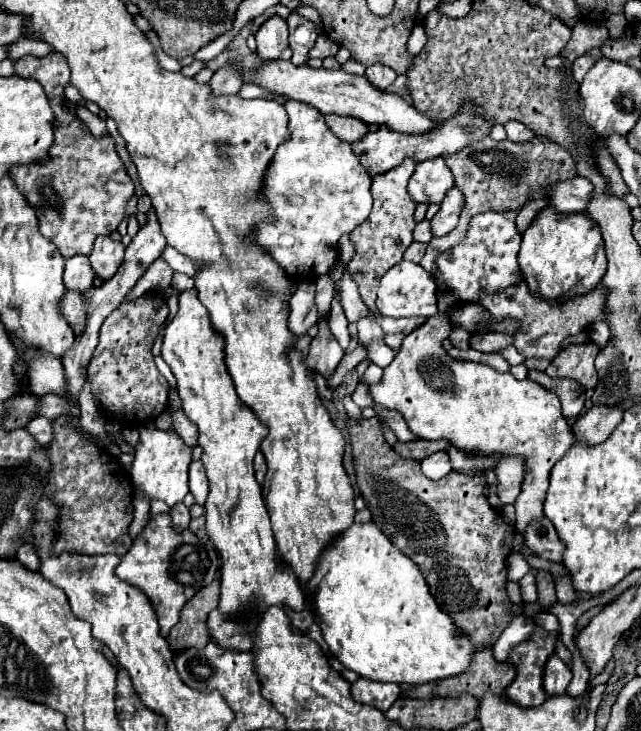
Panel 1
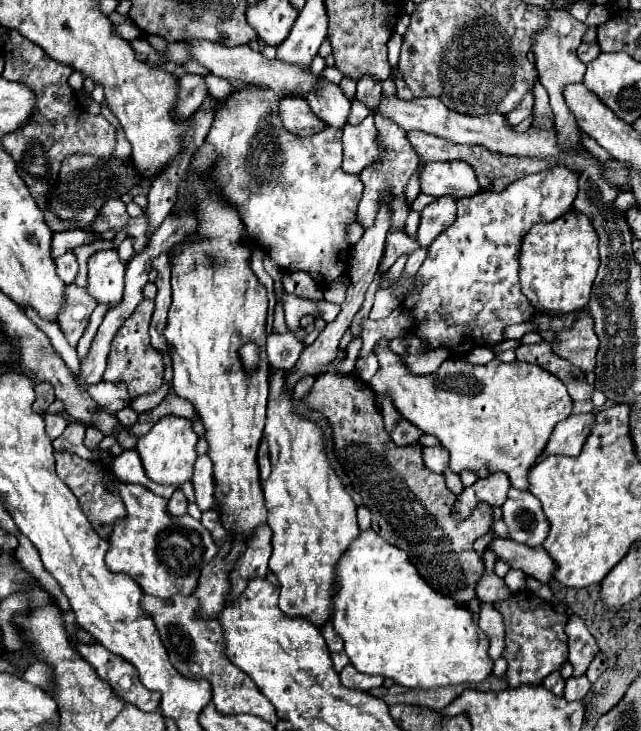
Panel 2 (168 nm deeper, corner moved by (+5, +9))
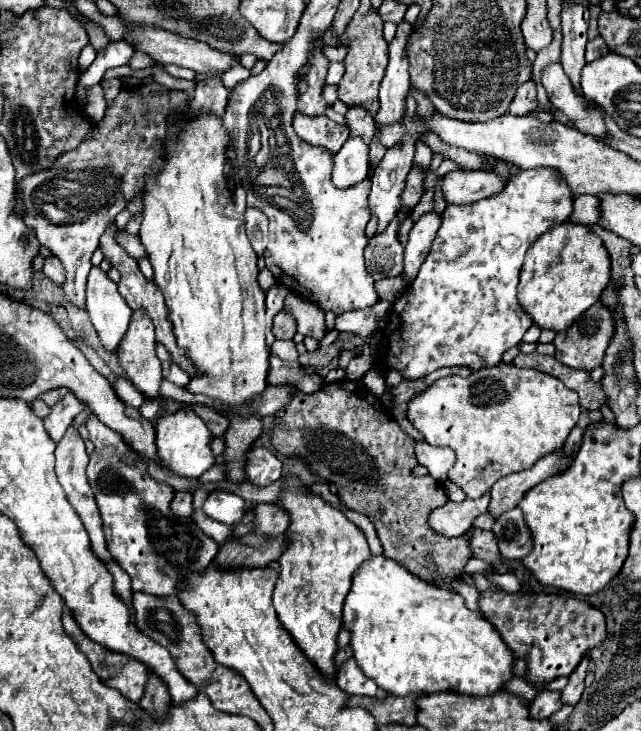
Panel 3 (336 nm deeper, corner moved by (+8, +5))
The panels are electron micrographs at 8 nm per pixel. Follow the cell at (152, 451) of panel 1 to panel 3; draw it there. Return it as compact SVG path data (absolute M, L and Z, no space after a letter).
M179 410L175 414L163 416L159 420L155 432L157 432L155 444L157 444L159 464L163 468L171 470L173 474L183 476L183 478L199 478L207 468L213 466L215 456L209 448L209 442L213 436L207 430L207 426L203 424L203 420L193 410Z

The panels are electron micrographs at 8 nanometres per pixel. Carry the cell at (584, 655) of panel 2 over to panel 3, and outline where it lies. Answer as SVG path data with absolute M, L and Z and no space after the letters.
M583 656L583 660L577 664L573 674L569 676L569 684L561 692L563 704L577 704L579 702L579 698L583 694L583 688L585 688L583 680L585 680L585 674L587 674L587 664L589 664L589 658Z

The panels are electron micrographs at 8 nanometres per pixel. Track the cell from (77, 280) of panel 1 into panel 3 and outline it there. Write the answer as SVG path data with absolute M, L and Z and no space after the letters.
M55 256L45 260L43 274L45 274L45 276L51 280L51 282L55 282L55 284L59 284L59 286L65 282L65 268L63 268L61 260L57 260Z

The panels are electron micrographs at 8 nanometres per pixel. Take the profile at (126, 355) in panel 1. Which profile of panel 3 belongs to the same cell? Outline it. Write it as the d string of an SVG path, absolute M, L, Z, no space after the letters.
M135 310L129 322L129 328L121 340L121 346L117 346L115 356L119 360L121 370L129 378L129 382L145 396L145 398L157 398L159 396L159 386L163 382L161 376L161 362L157 360L155 354L155 332L153 332L153 322L149 320L149 314L145 310Z

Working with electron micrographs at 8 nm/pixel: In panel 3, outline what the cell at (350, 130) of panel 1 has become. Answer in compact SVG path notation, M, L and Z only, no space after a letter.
M323 38L315 42L315 52L309 58L311 70L303 76L303 90L297 104L297 110L307 116L325 116L325 110L327 110L323 88L325 88L329 60L321 54L321 48L323 48Z

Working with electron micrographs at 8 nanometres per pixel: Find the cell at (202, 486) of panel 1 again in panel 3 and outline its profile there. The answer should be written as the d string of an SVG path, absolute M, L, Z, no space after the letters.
M213 490L203 504L203 512L223 524L235 524L245 514L245 500L231 492Z

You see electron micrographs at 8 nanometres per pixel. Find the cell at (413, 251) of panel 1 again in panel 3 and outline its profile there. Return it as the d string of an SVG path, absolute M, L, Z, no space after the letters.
M391 220L385 232L373 236L365 248L367 272L379 278L391 278L403 272L403 246L397 238L397 220Z

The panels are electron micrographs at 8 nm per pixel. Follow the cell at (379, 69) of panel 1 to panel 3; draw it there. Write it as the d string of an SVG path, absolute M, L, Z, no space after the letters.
M353 106L347 114L347 126L351 130L351 136L361 136L365 140L365 144L371 142L373 134L375 134L375 122L373 122L373 116L361 108L361 106Z

